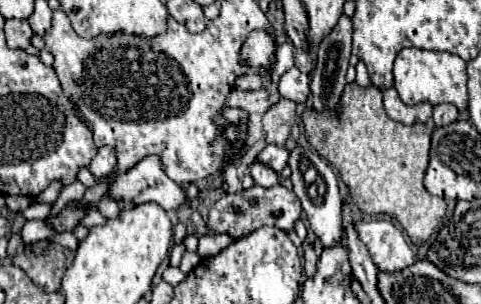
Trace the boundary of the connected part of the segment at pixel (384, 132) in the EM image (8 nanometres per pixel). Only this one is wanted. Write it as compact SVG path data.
M357 83L345 85L337 115L325 115L309 109L301 119L307 141L339 171L343 183L349 187L351 199L363 213L395 217L415 245L429 241L445 217L447 203L441 197L433 197L423 187L433 133L427 123L403 125L389 119L383 109L381 89L359 87Z

